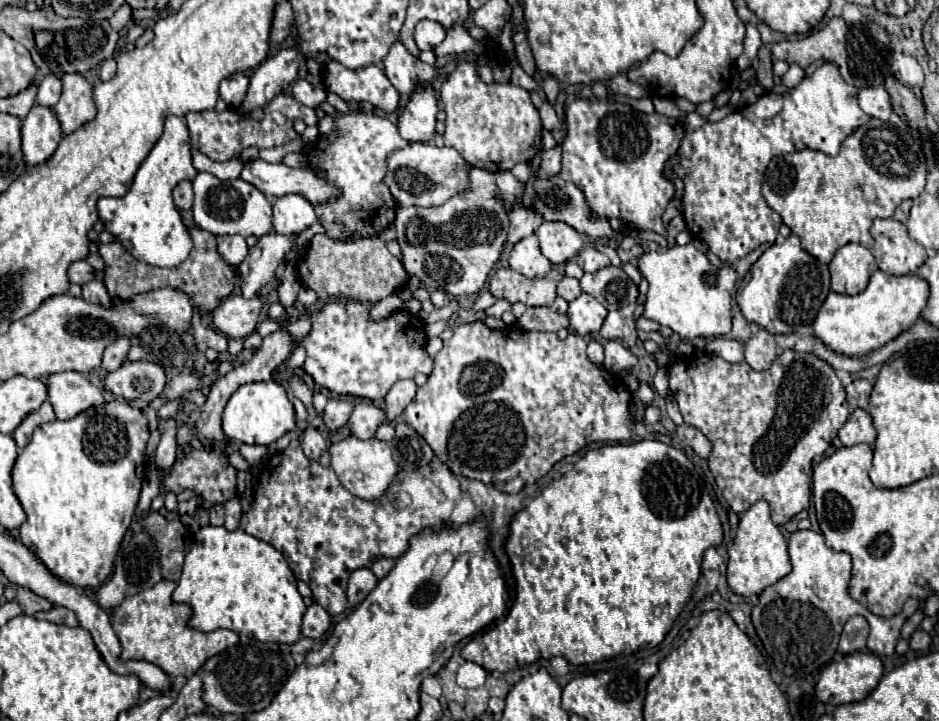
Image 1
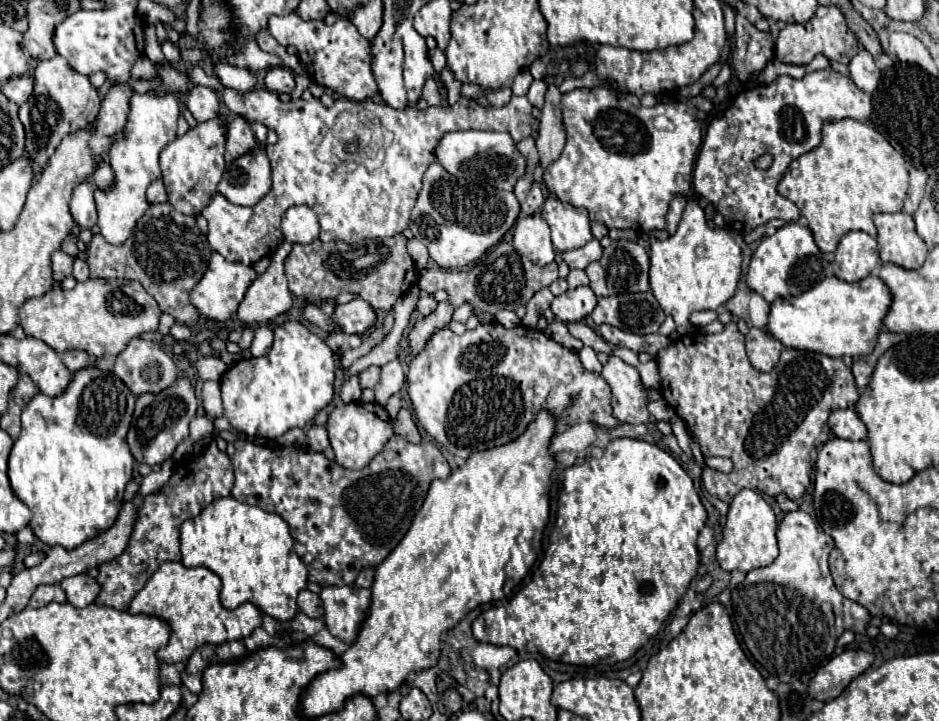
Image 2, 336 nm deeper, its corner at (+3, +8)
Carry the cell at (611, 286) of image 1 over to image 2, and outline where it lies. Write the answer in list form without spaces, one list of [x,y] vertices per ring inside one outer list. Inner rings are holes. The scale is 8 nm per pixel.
[[[615,240],[611,242],[605,250],[601,260],[591,262],[585,268],[589,280],[591,280],[591,290],[595,296],[617,296],[617,294],[627,294],[627,292],[647,292],[649,290],[649,256],[643,246],[637,242],[629,240]]]

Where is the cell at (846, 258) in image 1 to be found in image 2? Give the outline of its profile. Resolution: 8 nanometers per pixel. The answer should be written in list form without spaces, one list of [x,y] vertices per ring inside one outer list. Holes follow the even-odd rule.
[[[847,232],[835,250],[833,272],[845,282],[859,282],[869,276],[877,264],[877,240],[865,232]]]

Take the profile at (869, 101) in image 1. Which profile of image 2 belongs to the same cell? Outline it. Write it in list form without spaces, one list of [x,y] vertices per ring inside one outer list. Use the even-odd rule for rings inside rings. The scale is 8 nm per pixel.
[[[861,50],[851,62],[849,62],[849,76],[855,82],[855,86],[867,94],[875,92],[879,78],[881,78],[881,70],[877,68],[873,56],[867,50]]]

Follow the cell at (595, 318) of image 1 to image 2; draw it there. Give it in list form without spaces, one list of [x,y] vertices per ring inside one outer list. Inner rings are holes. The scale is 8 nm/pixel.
[[[579,286],[575,290],[567,290],[557,296],[551,304],[551,310],[561,322],[579,322],[587,318],[597,306],[597,296],[589,286]]]

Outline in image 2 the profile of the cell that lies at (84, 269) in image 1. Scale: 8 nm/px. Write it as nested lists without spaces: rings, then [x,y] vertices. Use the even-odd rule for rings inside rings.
[[[57,250],[53,254],[51,262],[53,262],[53,278],[55,278],[55,282],[61,282],[63,278],[71,276],[71,272],[73,272],[73,260],[75,258],[69,256],[69,254],[65,254],[63,250]]]

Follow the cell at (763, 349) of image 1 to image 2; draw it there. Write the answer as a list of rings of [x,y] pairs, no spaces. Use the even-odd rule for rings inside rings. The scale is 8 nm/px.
[[[751,328],[749,334],[745,336],[745,348],[753,368],[769,372],[779,362],[779,352],[783,350],[783,344],[769,332],[761,328]]]

